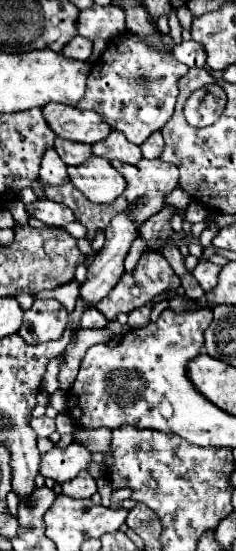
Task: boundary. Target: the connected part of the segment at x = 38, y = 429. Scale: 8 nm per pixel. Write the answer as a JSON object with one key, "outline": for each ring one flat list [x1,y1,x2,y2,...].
{"outline":[[47,415,31,419,31,427,37,433,37,437,49,437,55,431,55,419,49,419]]}

